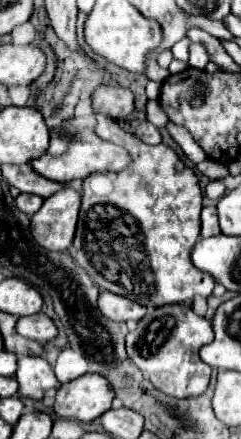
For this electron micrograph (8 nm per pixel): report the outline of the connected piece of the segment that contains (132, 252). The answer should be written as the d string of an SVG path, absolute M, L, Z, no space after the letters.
M97 114L95 134L101 140L123 146L131 156L131 164L119 172L93 172L83 180L83 204L73 240L77 266L91 276L91 280L99 286L99 290L125 296L143 306L149 302L155 306L177 304L177 302L189 304L193 302L195 296L203 298L211 296L215 280L209 274L195 268L191 262L191 248L199 240L199 230L201 230L199 214L203 200L195 172L187 168L169 146L145 144L135 134L123 132L117 120L113 120L111 116Z

